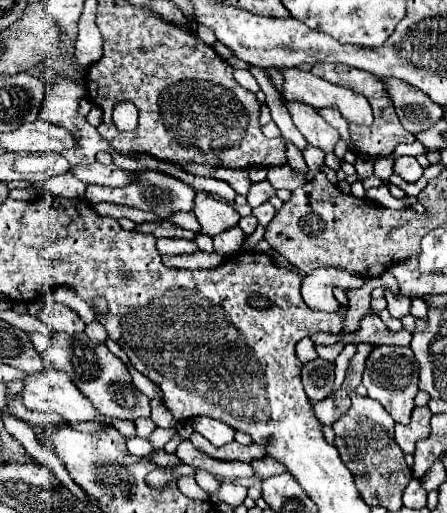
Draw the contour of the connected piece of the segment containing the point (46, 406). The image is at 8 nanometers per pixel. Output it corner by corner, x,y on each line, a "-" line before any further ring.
49,366
43,372
39,372
39,374
27,374
23,378
23,404
29,410
37,410
37,412
49,412
49,410
53,410
63,420
69,420
69,422
75,422
75,420
101,422
103,420
103,416
93,408
93,404
87,398
83,398
83,394
69,380
69,376
63,374
61,370
49,368

